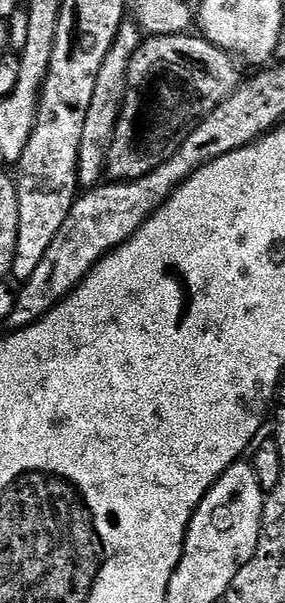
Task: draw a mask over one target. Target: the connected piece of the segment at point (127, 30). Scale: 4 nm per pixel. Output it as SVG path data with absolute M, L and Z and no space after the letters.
M129 16L122 20L119 34L112 43L111 50L103 60L102 69L96 78L94 97L87 112L83 126L81 146L78 156L79 186L84 189L96 187L105 174L106 154L109 153L111 142L114 140L114 130L121 116L122 106L129 95L129 68L133 61L134 51L141 44L143 34L138 26L136 17Z

